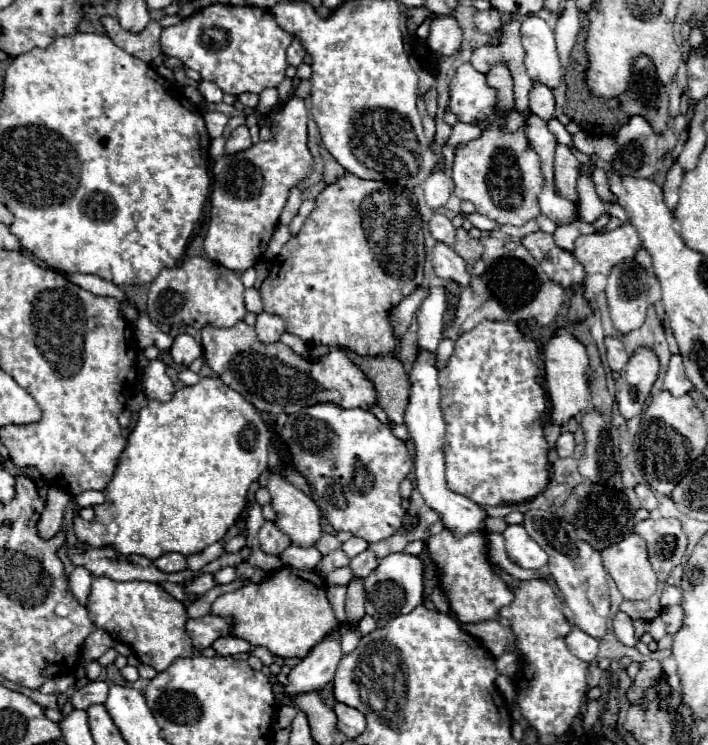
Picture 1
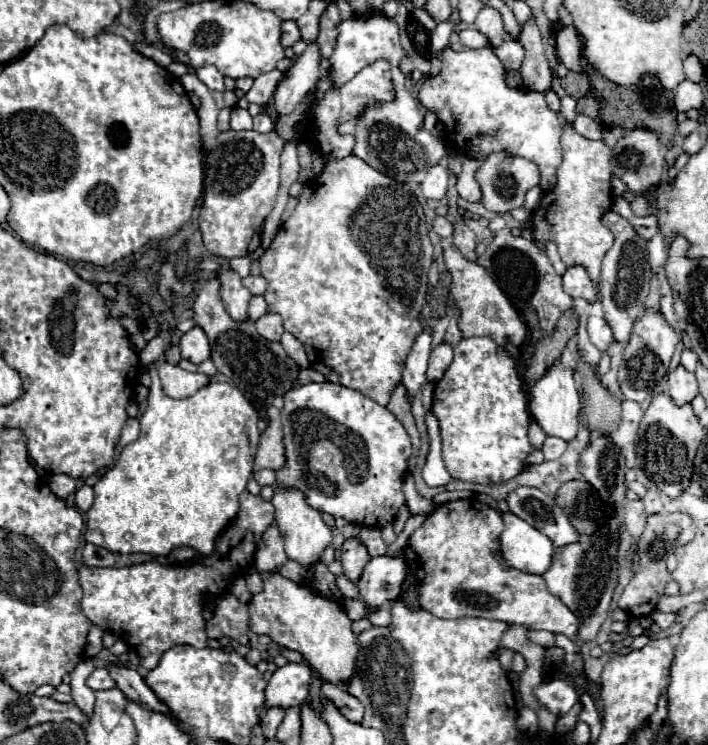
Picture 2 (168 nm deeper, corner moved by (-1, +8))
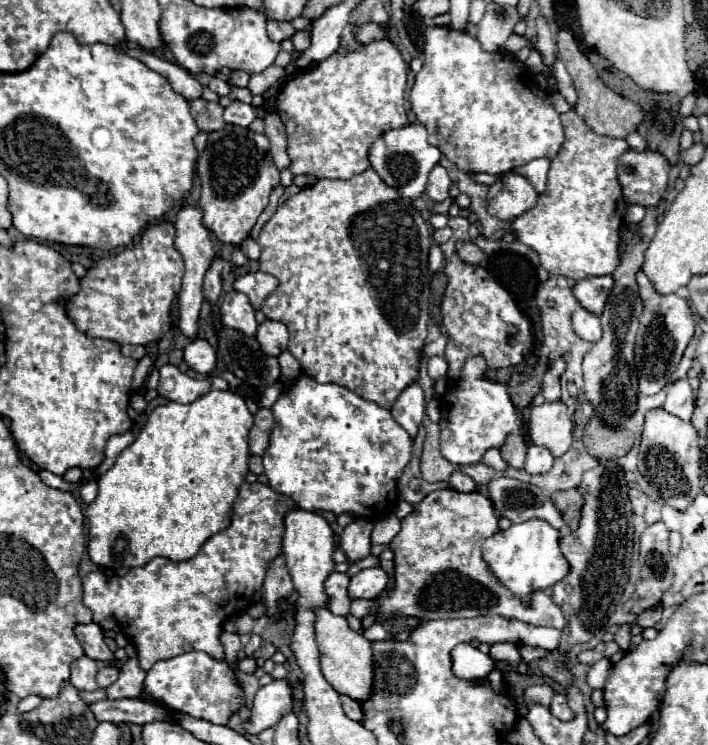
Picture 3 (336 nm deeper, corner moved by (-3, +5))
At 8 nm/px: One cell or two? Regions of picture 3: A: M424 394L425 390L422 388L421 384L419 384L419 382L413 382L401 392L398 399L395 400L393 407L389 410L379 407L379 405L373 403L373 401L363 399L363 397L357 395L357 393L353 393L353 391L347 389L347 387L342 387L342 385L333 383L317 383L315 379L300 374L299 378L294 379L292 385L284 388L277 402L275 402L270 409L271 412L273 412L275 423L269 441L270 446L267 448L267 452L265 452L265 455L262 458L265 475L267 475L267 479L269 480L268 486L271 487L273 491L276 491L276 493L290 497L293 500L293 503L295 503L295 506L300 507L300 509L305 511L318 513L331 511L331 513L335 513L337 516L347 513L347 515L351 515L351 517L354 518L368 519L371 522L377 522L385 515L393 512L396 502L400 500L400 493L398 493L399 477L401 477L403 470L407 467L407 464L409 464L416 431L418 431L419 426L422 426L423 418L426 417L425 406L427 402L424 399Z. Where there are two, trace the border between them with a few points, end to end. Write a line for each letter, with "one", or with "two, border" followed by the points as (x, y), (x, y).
A: two, border (390, 410), (394, 419), (413, 438)

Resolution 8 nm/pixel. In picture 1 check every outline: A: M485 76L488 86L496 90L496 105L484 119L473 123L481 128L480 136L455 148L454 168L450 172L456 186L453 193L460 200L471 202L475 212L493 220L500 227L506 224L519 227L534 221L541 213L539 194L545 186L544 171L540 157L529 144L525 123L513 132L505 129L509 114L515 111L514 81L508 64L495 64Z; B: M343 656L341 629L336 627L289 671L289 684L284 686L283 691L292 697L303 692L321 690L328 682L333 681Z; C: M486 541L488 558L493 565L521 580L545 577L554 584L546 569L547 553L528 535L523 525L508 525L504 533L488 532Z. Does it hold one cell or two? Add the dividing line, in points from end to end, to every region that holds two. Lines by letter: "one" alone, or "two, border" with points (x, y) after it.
A: one
B: one
C: two, border (502, 533), (505, 552), (511, 561), (523, 568), (545, 568)

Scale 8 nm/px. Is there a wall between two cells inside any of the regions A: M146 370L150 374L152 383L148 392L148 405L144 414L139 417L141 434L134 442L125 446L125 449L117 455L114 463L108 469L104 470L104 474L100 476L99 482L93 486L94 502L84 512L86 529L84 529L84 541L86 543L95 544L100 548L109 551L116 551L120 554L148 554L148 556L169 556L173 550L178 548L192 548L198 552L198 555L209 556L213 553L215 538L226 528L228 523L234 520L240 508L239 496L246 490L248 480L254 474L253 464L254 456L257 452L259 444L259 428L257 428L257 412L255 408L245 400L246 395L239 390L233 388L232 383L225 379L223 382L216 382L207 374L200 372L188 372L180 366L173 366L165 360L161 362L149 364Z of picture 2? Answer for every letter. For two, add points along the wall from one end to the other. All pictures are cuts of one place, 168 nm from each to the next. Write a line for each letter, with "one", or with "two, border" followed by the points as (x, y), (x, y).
A: two, border (157, 364), (156, 370), (161, 389), (170, 397), (187, 397), (213, 379)

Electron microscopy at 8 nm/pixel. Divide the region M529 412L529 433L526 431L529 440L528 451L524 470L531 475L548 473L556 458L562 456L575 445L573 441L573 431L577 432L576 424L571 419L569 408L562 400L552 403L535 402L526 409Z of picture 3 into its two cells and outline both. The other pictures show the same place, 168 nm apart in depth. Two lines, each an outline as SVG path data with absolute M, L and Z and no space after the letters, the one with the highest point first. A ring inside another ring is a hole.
M562 400L552 403L535 402L526 409L529 412L529 443L541 445L559 458L575 445L573 431L576 424L571 419L569 408Z
M529 443L524 470L531 475L548 473L553 468L555 459L546 447Z

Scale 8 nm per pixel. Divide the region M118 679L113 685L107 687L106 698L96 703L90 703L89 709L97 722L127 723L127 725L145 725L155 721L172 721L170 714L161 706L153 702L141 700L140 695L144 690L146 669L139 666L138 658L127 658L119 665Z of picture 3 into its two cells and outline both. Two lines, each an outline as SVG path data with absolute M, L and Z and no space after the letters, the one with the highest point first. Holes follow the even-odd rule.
M127 658L119 665L118 679L107 687L106 699L135 699L140 698L144 690L146 669L139 666L138 658Z
M104 698L102 701L90 703L89 709L97 722L145 725L155 721L172 721L164 708L141 698L116 700Z

